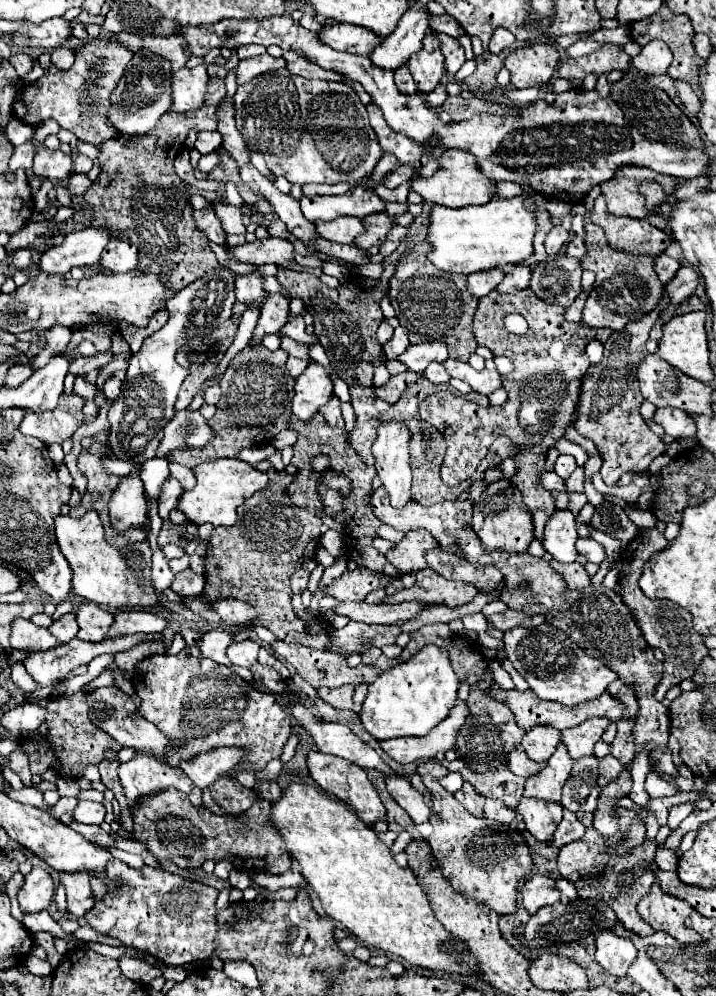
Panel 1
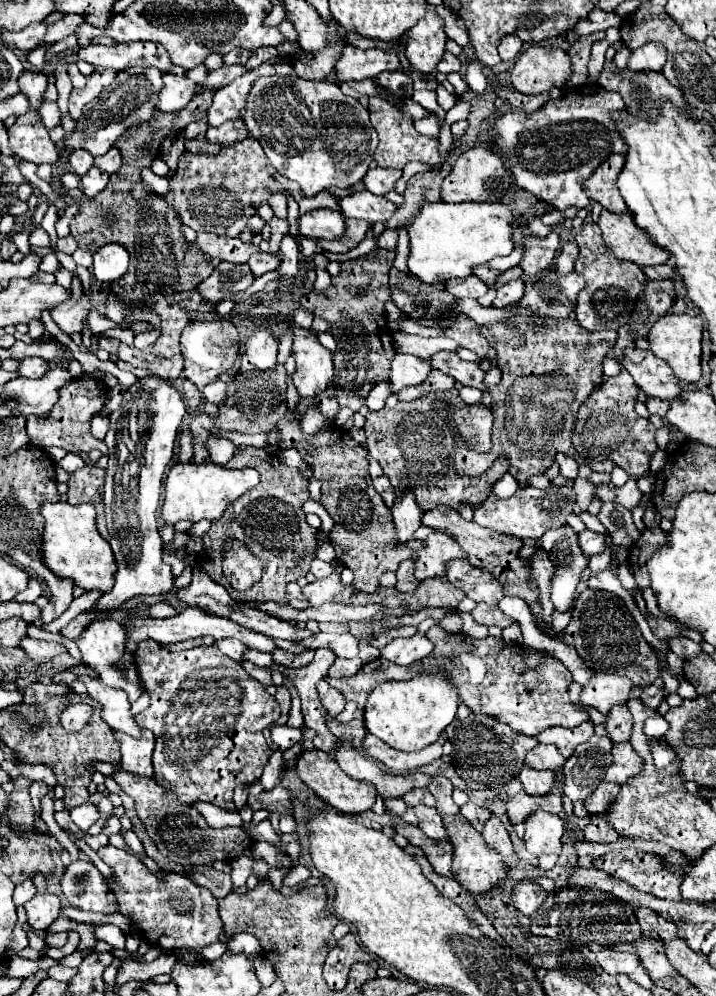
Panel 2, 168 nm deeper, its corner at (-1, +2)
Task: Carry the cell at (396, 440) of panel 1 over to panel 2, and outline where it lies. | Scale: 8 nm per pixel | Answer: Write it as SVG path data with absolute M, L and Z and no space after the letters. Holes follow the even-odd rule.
M404 491L398 497L398 503L394 503L394 507L390 511L392 511L394 527L396 527L396 541L398 543L412 541L416 529L420 527L420 517L422 517L422 511L420 511L414 495Z

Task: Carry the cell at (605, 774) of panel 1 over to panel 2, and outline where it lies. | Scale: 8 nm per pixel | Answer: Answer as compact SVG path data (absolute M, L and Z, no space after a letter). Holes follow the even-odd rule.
M602 781L596 787L596 791L590 797L586 797L584 805L586 805L590 815L600 815L600 813L608 811L608 807L616 801L618 793L620 793L620 787L614 787L614 783L604 783Z

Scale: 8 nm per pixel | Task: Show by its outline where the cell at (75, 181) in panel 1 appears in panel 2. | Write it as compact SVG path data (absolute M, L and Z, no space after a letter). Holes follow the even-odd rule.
M92 167L82 179L80 179L80 189L86 197L96 197L106 185L108 185L108 179L110 175L104 173L102 169L98 167Z

